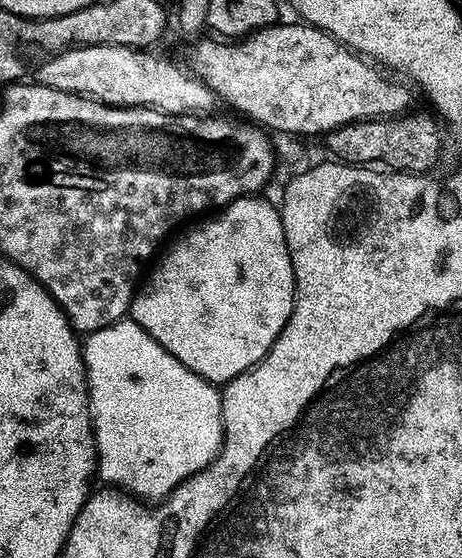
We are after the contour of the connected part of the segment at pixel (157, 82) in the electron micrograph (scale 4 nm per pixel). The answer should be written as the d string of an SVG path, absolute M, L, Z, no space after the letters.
M126 45L73 46L46 58L33 79L38 85L79 93L119 108L151 108L171 116L205 115L214 110L217 98L206 84L151 53Z

